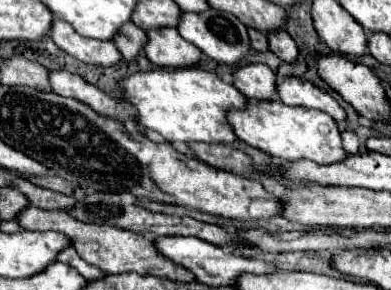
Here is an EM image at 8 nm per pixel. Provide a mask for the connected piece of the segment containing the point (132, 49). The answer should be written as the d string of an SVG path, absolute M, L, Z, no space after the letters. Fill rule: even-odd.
M128 21L128 25L124 25L124 29L120 29L120 33L116 33L112 43L116 43L116 49L122 53L122 57L130 61L144 47L144 43L146 43L144 37L146 37L144 31L140 27L136 27L132 21Z

